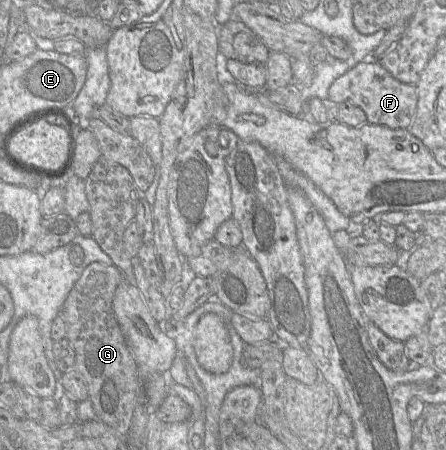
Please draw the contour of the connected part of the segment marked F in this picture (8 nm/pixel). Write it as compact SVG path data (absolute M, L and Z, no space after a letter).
M377 60L359 62L329 87L328 102L340 104L350 101L366 114L367 123L386 126L390 129L408 129L414 119L417 107L415 85L404 84L395 79Z

